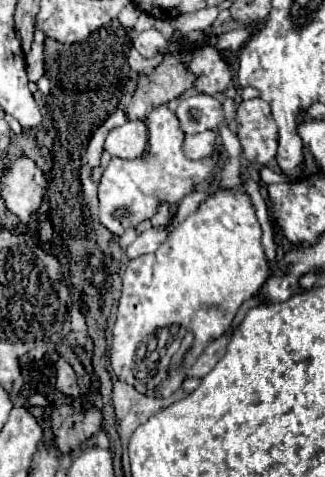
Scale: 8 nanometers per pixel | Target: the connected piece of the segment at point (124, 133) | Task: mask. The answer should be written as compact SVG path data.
M134 120L134 122L126 122L120 128L114 128L108 134L104 148L112 156L134 160L144 154L146 144L148 144L148 128L142 120Z

